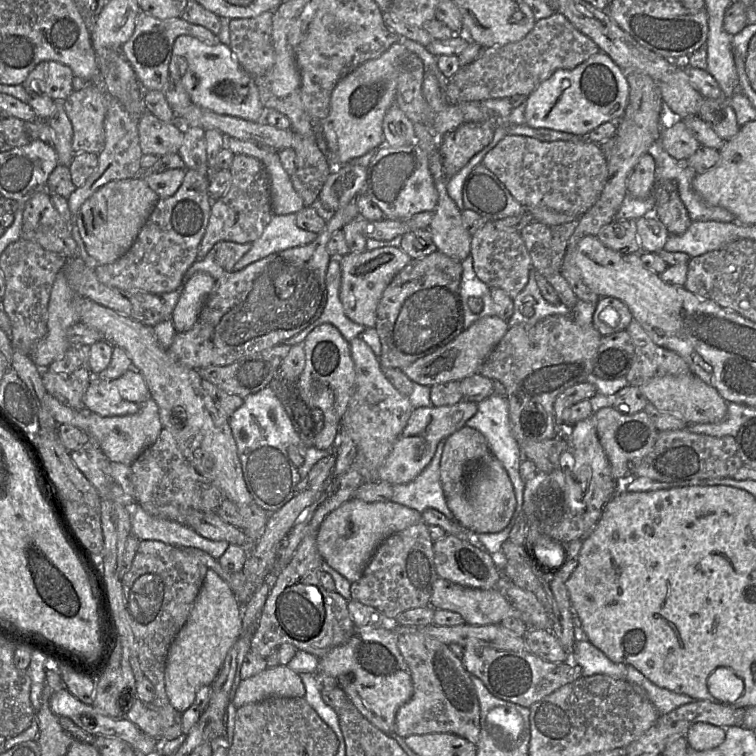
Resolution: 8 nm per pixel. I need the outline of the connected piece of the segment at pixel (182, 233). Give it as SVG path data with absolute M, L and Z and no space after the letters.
M186 169L179 189L172 196L157 201L129 250L113 263L95 266L98 280L106 286L119 290L154 295L176 290L182 283L188 268L197 260L198 247L209 222L212 200L208 195L208 182L206 176L202 176L195 170Z

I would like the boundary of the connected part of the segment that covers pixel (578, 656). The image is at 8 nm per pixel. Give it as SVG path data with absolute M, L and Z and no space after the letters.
M583 636L577 637L572 650L569 652L570 661L581 668L582 676L603 674L614 679L625 680L626 665L612 662L600 649Z

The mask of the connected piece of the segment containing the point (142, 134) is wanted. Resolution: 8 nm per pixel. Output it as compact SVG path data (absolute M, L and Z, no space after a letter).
M145 111L139 118L137 127L139 143L143 154L156 154L161 157L165 154L178 153L183 143L184 133L182 125L163 122L149 111Z

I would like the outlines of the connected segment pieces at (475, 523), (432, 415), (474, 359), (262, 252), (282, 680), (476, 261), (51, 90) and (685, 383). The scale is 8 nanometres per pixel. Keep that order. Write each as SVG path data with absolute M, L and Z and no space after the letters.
M493 457L467 482L464 493L447 497L447 505L459 524L474 533L499 533L506 528L516 508L511 480L502 463Z
M460 401L450 406L414 409L390 455L379 469L379 481L385 481L394 486L414 480L431 462L438 443L466 426L467 421L477 411L478 404L471 401Z
M499 316L483 317L463 330L461 334L445 346L401 370L413 383L429 387L451 381L462 381L478 373L480 367L505 336L508 329L508 321L501 319Z
M296 214L274 215L262 234L252 243L251 249L234 265L238 271L273 253L305 246L317 238L316 233L299 228Z
M288 666L268 667L262 672L241 680L233 698L236 708L271 697L304 697L305 686L298 673Z
M486 221L471 239L473 267L477 277L490 288L499 288L514 299L527 285L533 267L525 243L517 231L504 231Z
M43 61L37 64L21 84L28 94L47 95L56 100L65 100L73 91L74 74L69 66L57 61Z
M692 372L653 378L639 388L658 410L678 415L688 425L718 423L727 415L728 404L719 392Z

